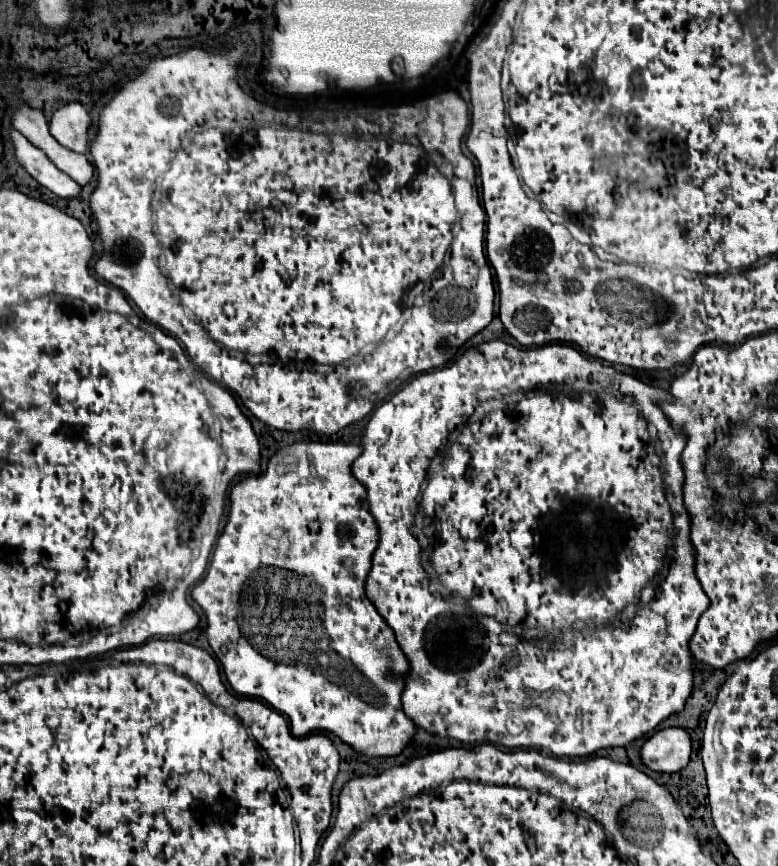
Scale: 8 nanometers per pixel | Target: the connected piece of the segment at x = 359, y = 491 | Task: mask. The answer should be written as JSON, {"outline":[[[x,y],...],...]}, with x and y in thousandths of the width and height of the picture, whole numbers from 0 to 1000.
{"outline":[[[380,512],[373,516],[362,516],[347,530],[344,542],[337,548],[329,548],[329,551],[319,548],[308,558],[303,558],[296,569],[293,602],[290,602],[285,618],[280,620],[280,627],[278,627],[278,634],[275,634],[275,641],[267,655],[267,664],[247,680],[247,689],[265,706],[267,742],[275,749],[278,759],[283,761],[290,784],[296,786],[298,796],[303,796],[303,800],[316,803],[316,805],[339,807],[355,821],[365,823],[373,830],[373,839],[380,851],[391,851],[401,844],[424,844],[468,872],[504,874],[519,865],[519,860],[530,853],[535,839],[519,826],[517,814],[514,814],[514,800],[519,793],[514,782],[524,775],[524,763],[517,749],[512,747],[504,726],[488,712],[478,694],[468,687],[468,673],[473,666],[478,636],[486,632],[486,613],[483,613],[483,604],[478,595],[473,595],[468,560],[450,544],[460,525],[463,525],[463,514],[452,514],[452,512],[442,512],[442,514],[440,512]]]}

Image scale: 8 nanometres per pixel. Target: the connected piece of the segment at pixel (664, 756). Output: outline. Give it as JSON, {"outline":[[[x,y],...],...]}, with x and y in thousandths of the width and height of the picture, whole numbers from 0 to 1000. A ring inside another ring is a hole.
{"outline":[[[877,839],[843,844],[825,863],[825,879],[833,888],[851,893],[877,890],[887,881],[889,851]]]}

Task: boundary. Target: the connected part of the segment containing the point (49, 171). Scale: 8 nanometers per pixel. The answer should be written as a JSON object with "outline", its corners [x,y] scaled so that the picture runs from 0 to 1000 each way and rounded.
{"outline":[[[13,149],[13,163],[18,167],[18,179],[23,188],[59,218],[69,221],[75,227],[100,227],[103,225],[103,214],[90,207],[85,200],[80,200],[72,191],[64,188],[64,184],[46,172],[26,151]]]}

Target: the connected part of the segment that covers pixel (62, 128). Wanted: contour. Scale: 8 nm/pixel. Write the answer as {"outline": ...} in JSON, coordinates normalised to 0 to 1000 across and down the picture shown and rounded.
{"outline":[[[90,117],[72,126],[64,140],[67,158],[98,177],[113,174],[113,147],[116,133],[100,117]]]}

